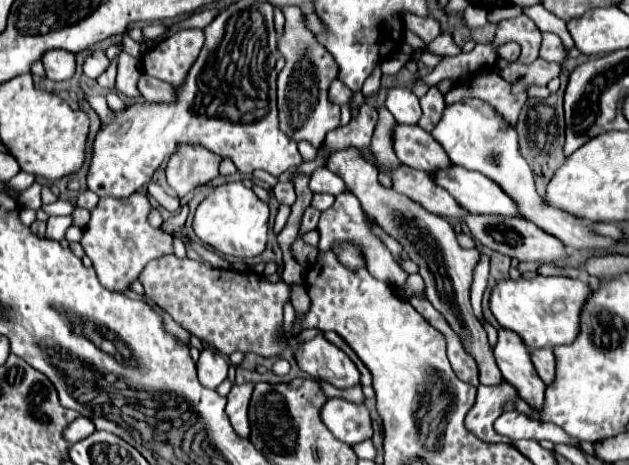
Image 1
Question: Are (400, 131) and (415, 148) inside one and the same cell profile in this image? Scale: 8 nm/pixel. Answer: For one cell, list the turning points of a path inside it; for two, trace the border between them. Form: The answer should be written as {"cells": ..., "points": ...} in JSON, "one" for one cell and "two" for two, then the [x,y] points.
{"cells":"one","points":[[409,144]]}

